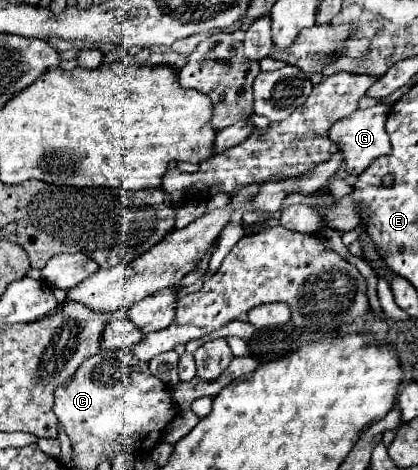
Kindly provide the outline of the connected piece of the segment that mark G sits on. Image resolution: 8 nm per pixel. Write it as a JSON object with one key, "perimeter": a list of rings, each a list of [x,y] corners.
{"perimeter":[[[375,106],[369,110],[355,110],[355,114],[343,118],[331,126],[331,130],[329,130],[331,140],[335,140],[339,144],[339,148],[343,150],[345,170],[351,176],[359,176],[379,156],[387,156],[391,152],[389,136],[385,132],[385,122],[387,122],[387,112],[383,112],[383,106]]]}

